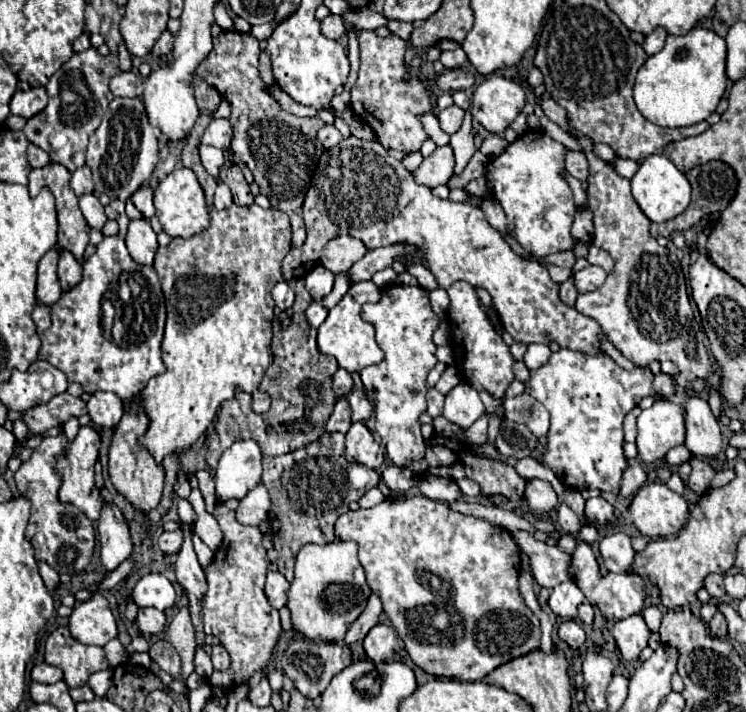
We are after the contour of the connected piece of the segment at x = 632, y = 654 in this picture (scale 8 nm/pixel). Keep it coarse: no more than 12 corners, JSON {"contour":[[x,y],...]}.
{"contour":[[641,615],[613,625],[623,661],[633,663],[647,647],[651,631]]}

